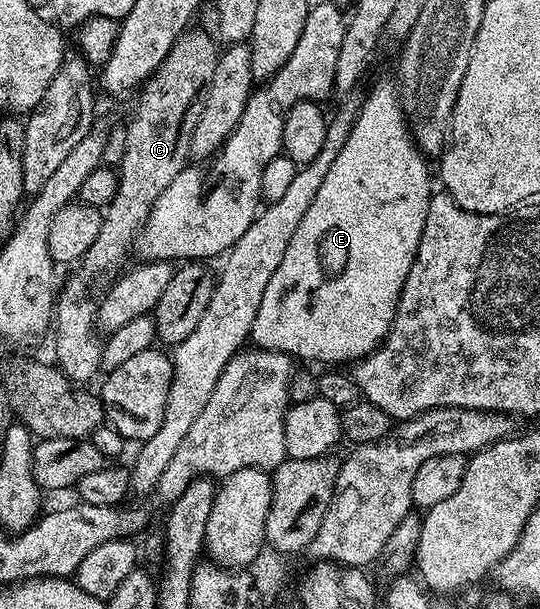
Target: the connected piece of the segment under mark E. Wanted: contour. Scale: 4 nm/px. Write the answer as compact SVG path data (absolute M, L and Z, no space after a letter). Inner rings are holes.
M378 82L363 98L342 151L335 156L314 203L298 224L278 271L262 294L250 338L255 348L277 349L293 359L317 357L329 361L329 366L340 367L343 361L364 360L379 347L392 326L400 292L422 239L422 227L426 227L434 177L428 174L424 161L425 154L417 149L400 105L399 88L393 82Z

